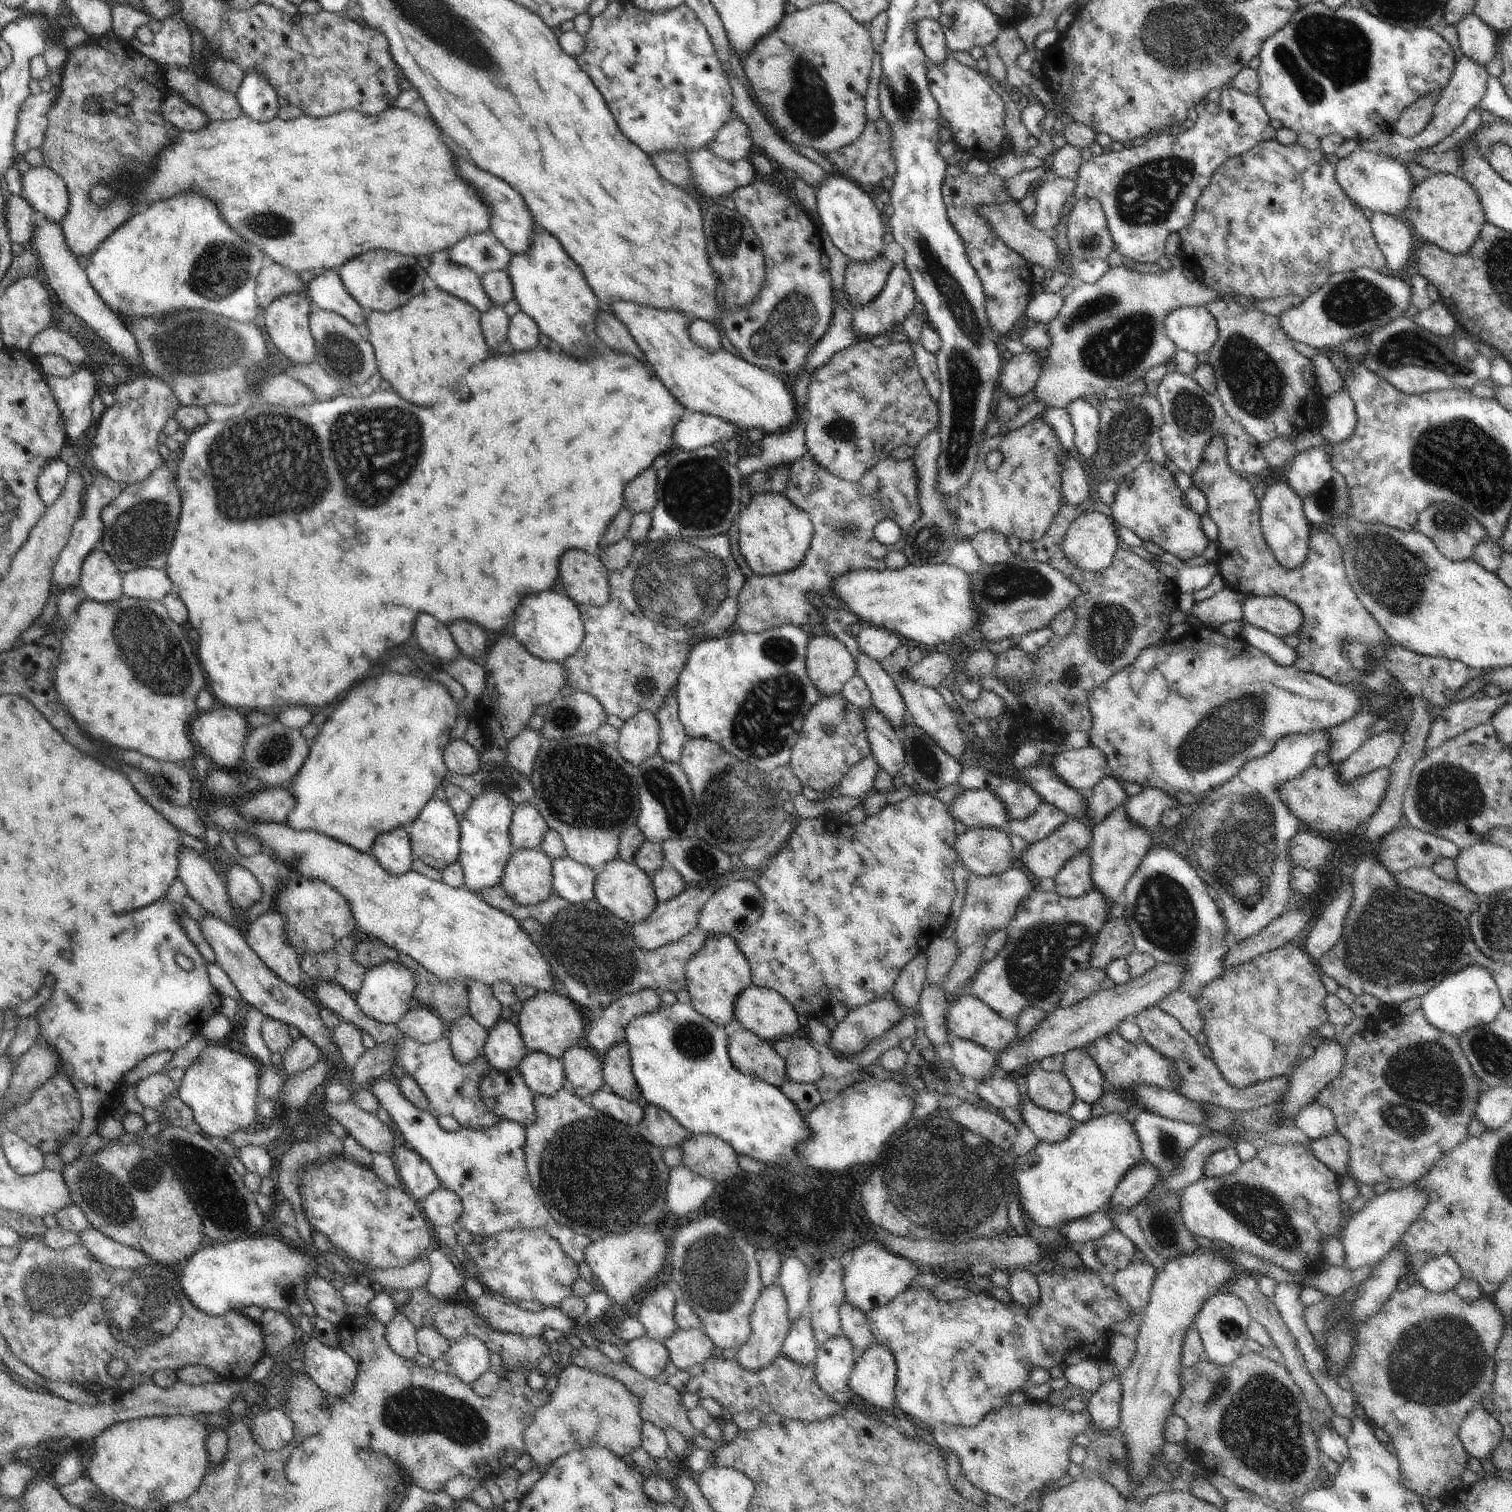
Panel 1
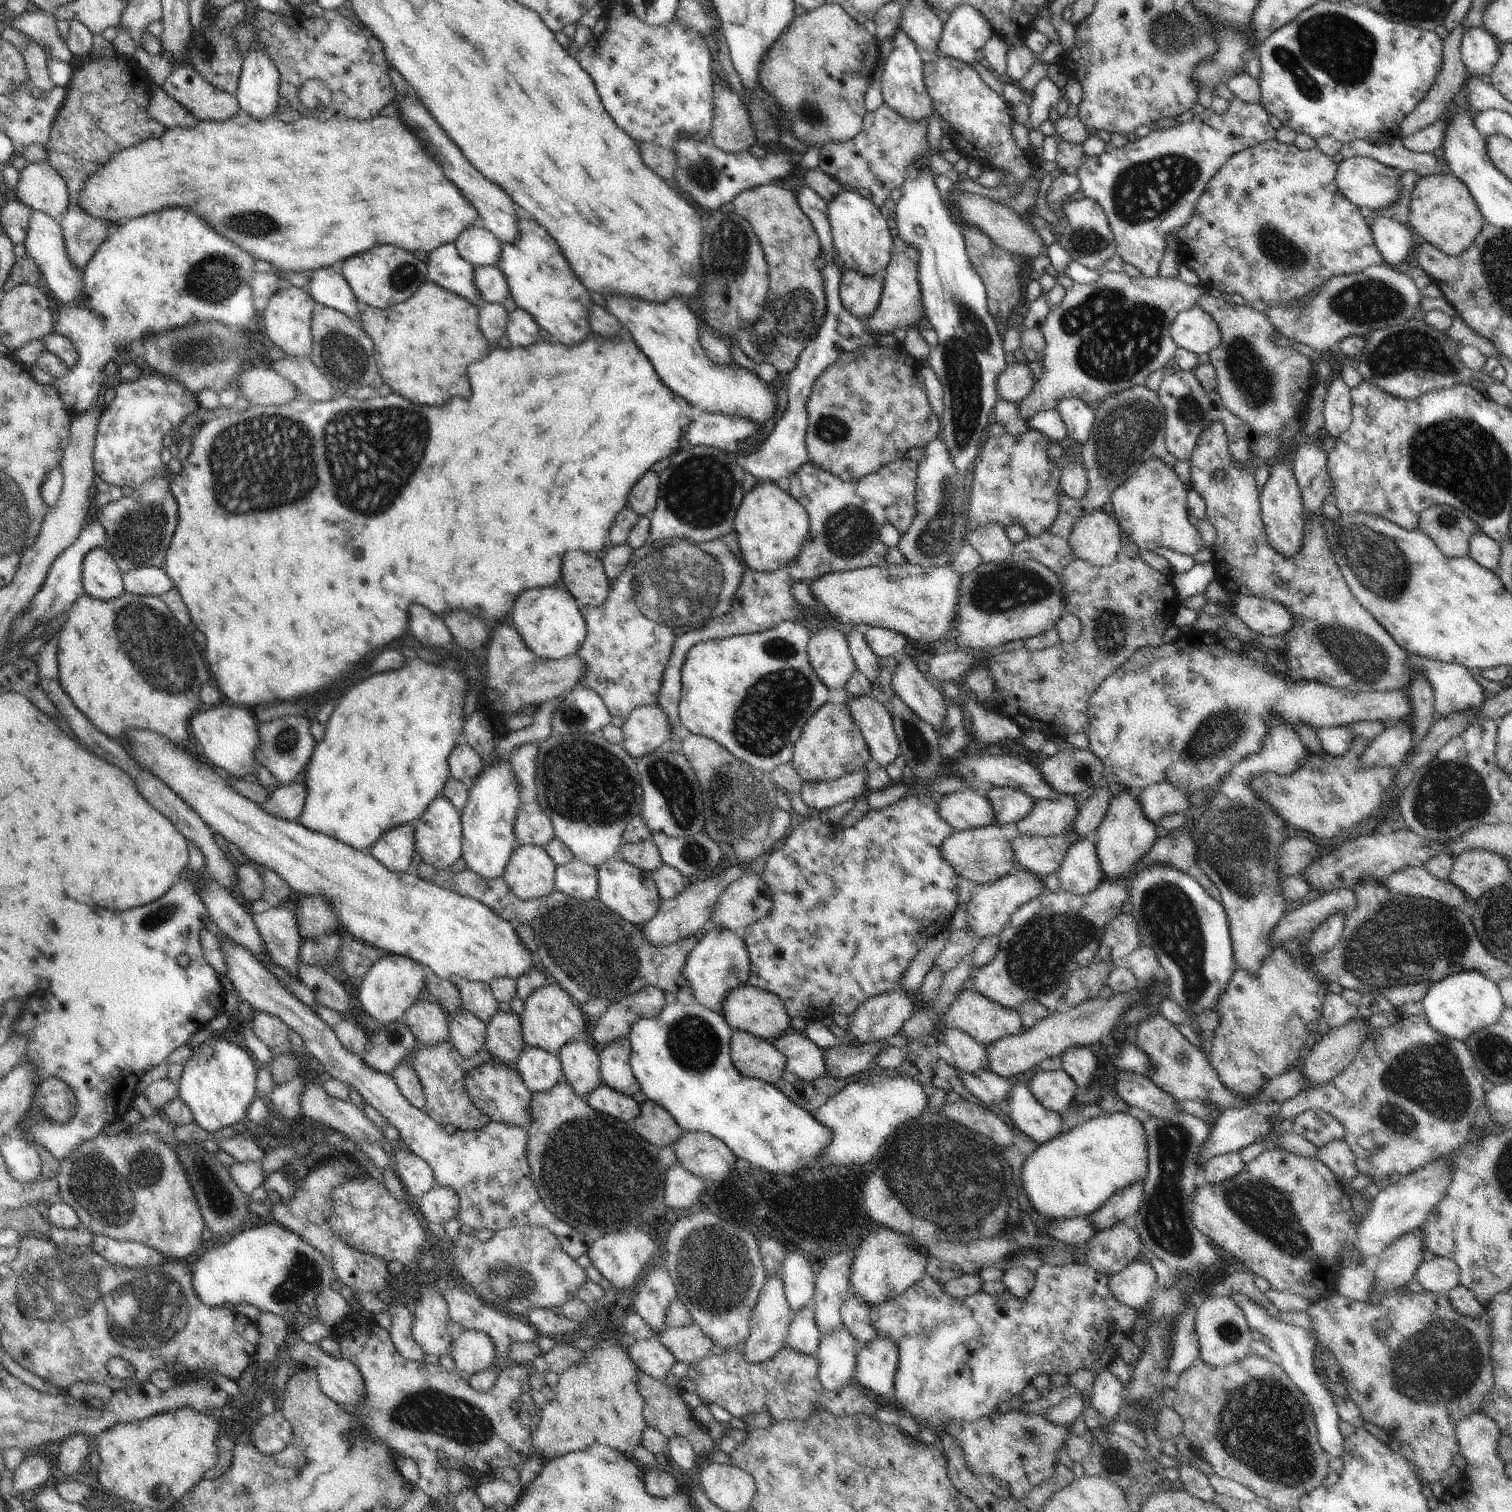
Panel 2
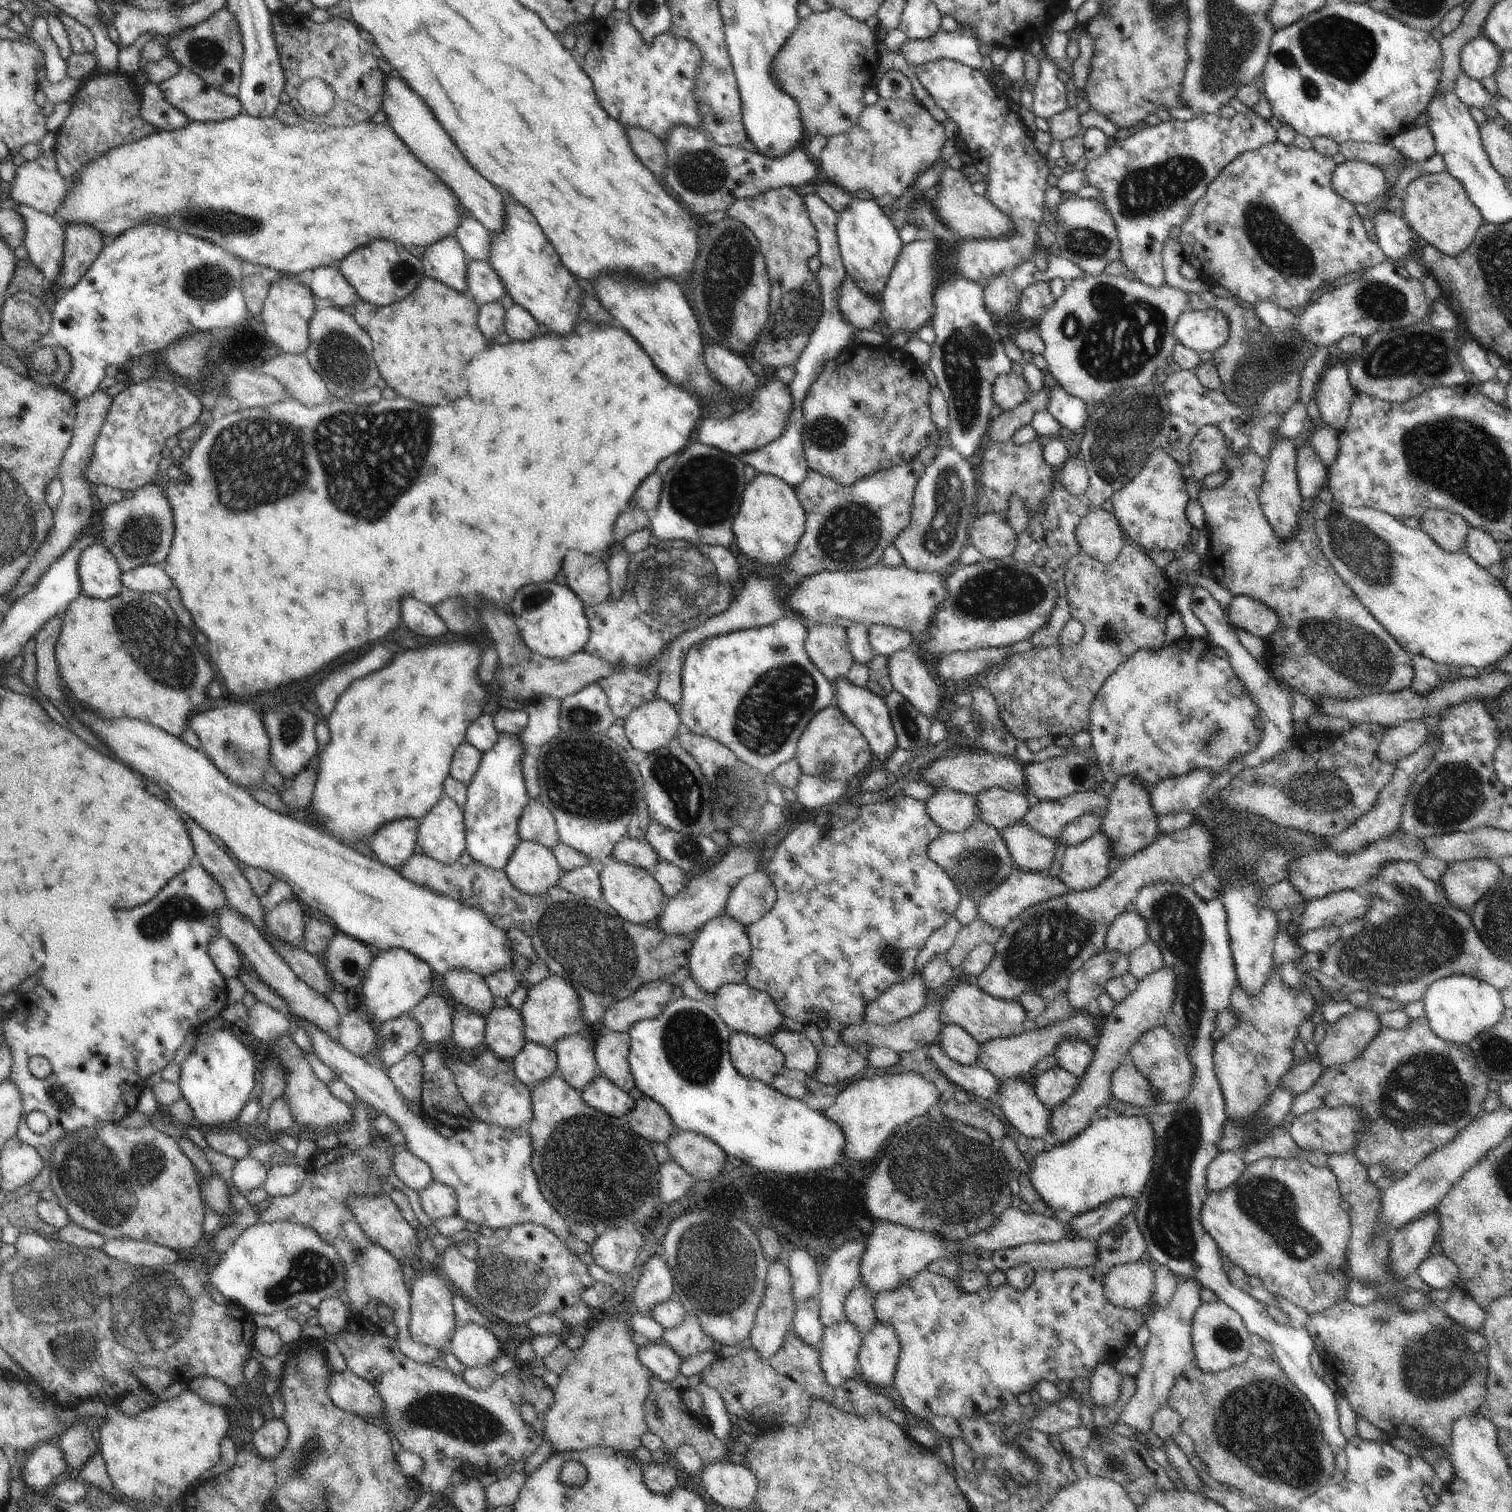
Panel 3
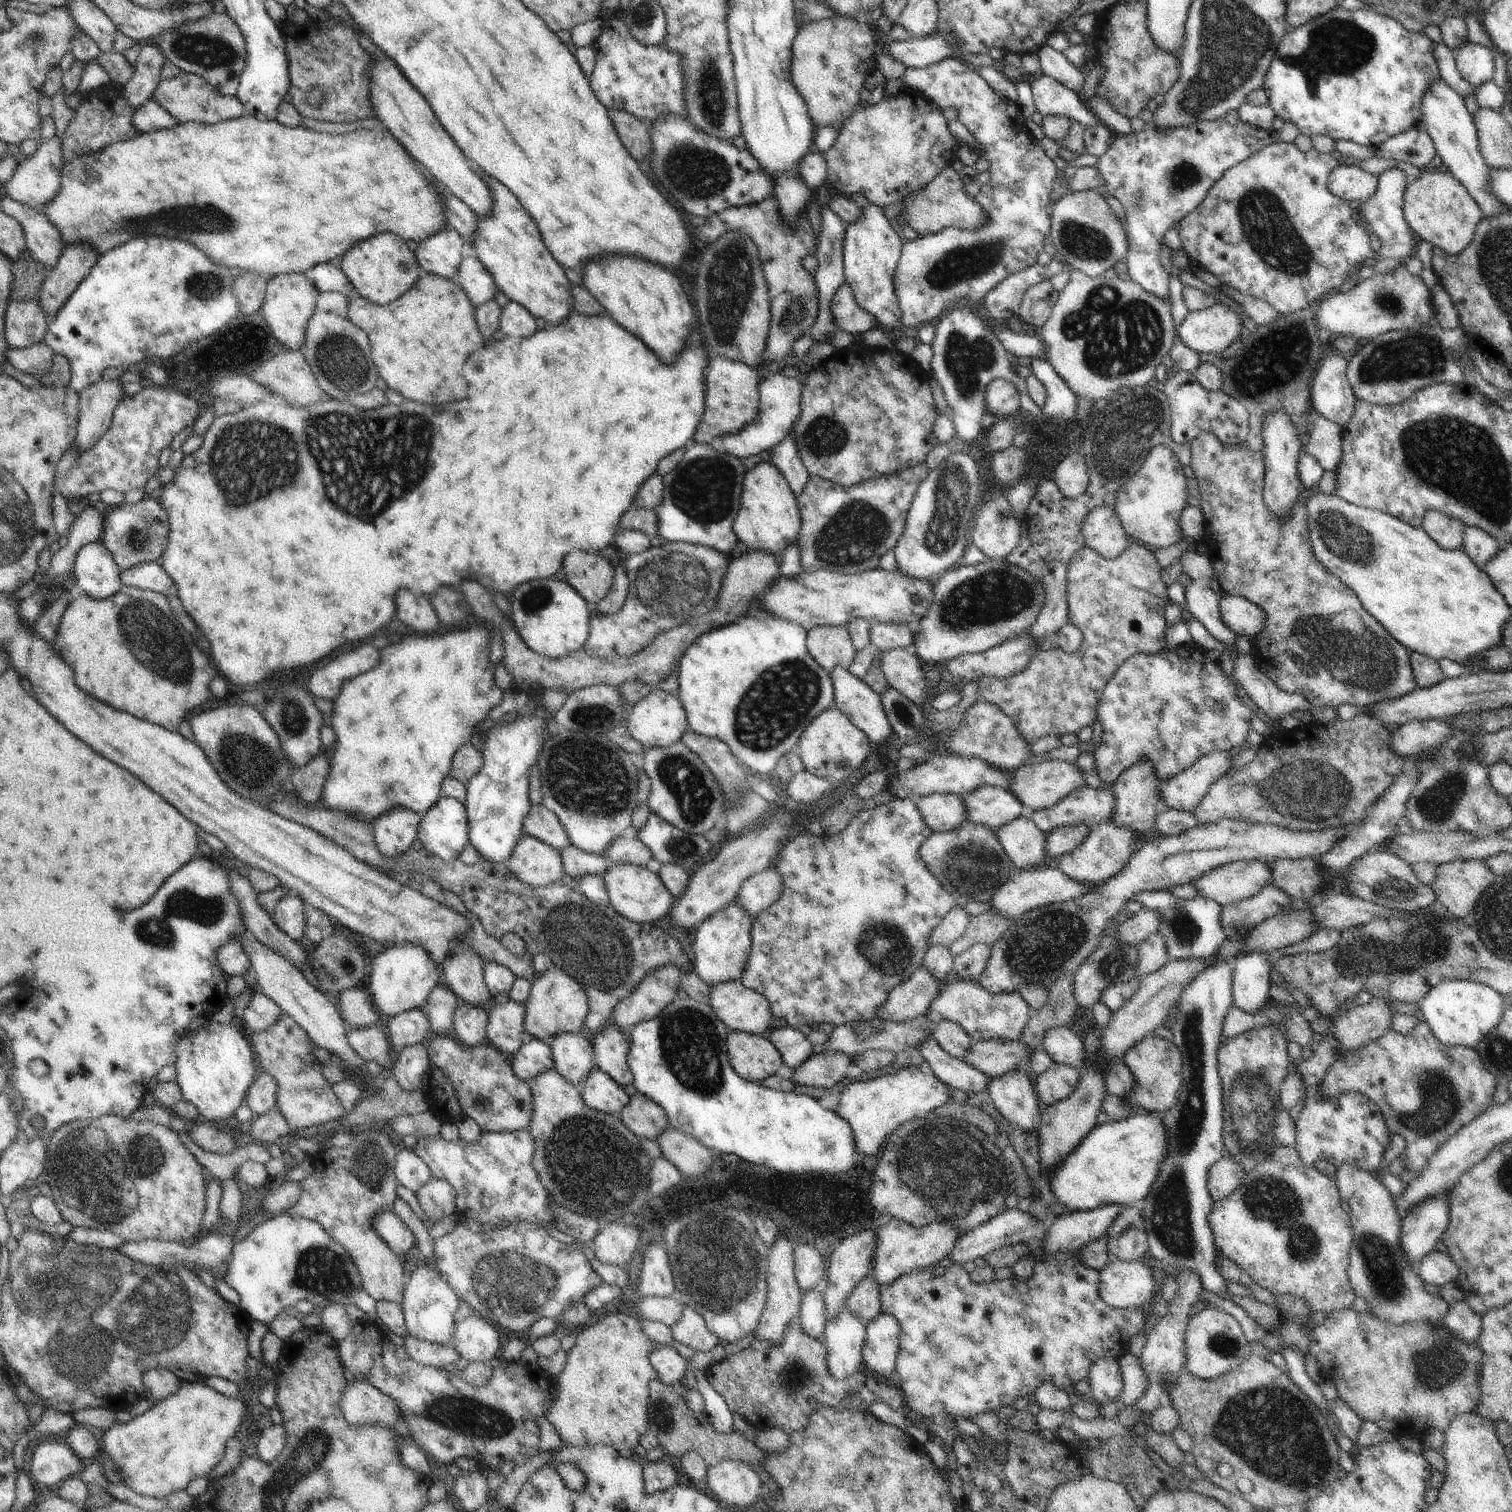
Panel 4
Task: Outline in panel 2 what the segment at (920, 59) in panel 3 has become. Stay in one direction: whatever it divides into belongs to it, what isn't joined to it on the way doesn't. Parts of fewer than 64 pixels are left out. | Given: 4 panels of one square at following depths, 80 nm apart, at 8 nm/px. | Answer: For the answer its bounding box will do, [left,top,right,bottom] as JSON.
[935,5,994,64]

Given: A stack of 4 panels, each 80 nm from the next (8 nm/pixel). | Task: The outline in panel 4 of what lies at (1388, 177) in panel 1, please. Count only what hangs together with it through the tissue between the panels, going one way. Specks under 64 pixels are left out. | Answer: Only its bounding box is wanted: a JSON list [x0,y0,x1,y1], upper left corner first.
[1327,165,1378,206]

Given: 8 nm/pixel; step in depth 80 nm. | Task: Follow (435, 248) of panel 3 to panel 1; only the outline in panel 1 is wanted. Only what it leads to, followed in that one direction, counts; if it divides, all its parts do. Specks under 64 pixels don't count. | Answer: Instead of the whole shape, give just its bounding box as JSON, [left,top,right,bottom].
[427,249,494,313]

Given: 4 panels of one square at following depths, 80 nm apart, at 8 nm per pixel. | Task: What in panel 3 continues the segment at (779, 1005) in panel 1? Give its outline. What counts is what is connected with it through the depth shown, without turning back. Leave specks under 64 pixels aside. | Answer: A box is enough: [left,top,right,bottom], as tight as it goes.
[711,983,784,1038]

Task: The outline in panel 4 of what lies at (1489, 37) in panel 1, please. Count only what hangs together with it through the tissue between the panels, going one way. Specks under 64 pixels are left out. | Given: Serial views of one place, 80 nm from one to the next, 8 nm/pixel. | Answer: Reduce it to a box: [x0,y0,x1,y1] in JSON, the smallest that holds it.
[1455,43,1494,89]

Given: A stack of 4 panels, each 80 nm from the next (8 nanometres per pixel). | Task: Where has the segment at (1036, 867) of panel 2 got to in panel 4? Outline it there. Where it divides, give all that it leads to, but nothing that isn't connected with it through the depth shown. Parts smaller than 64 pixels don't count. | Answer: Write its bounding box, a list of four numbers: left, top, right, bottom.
[995,815,1045,870]

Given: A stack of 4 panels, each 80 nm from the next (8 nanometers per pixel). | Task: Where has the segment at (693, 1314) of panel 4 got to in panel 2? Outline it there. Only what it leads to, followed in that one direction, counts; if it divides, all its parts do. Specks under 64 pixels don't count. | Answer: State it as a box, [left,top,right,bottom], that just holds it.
[658,1322,717,1363]

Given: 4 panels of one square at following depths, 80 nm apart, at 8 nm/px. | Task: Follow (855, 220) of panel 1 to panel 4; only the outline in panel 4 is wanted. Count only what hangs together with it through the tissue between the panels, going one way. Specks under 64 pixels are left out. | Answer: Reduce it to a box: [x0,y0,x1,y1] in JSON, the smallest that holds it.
[843,202,903,331]

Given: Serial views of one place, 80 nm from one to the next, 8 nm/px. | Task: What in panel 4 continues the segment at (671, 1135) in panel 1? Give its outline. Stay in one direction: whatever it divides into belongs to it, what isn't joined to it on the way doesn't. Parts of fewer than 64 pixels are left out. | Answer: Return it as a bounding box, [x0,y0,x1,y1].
[619,1093,669,1140]

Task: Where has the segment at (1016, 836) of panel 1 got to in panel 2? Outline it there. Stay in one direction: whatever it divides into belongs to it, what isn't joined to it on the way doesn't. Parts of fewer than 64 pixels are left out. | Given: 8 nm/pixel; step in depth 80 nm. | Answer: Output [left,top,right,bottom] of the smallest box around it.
[1017,795,1078,837]

